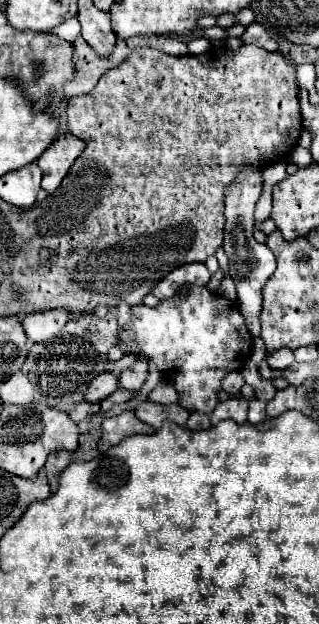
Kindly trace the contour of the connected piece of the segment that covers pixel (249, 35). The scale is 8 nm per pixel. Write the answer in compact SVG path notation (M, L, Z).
M252 23L246 33L242 35L242 41L244 43L252 43L252 45L258 45L258 47L264 47L266 51L278 51L278 43L268 35L266 27L260 25L260 23Z

